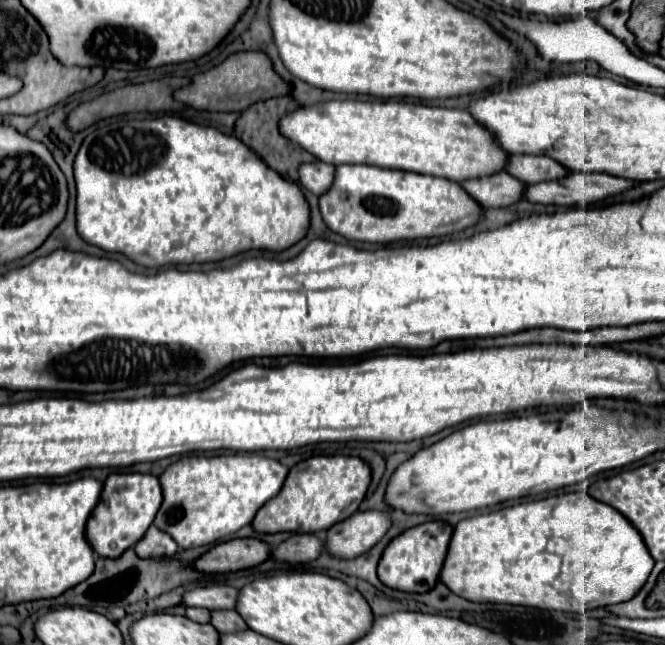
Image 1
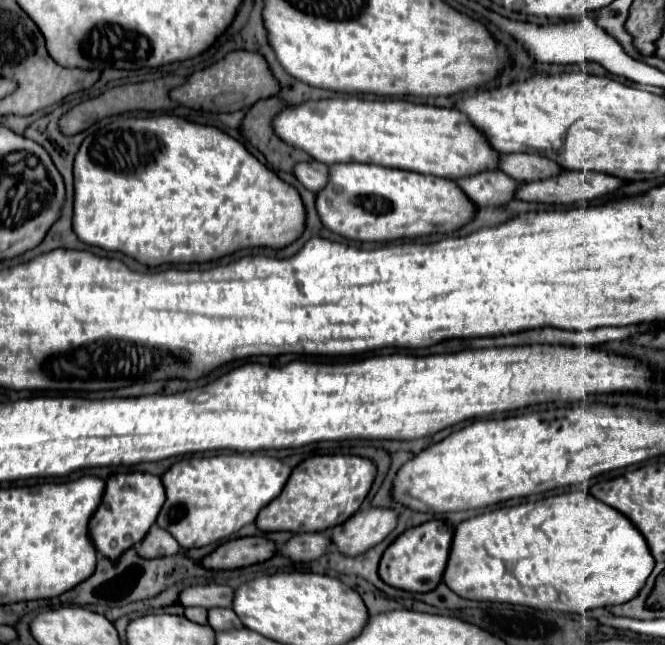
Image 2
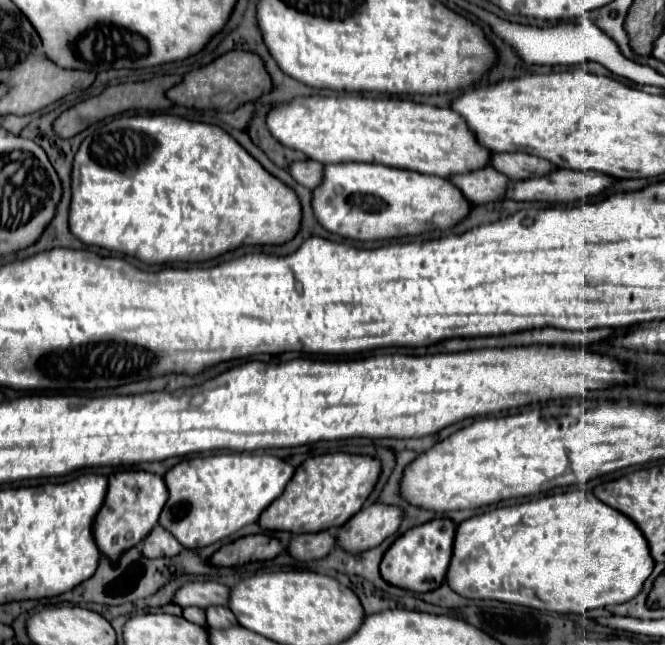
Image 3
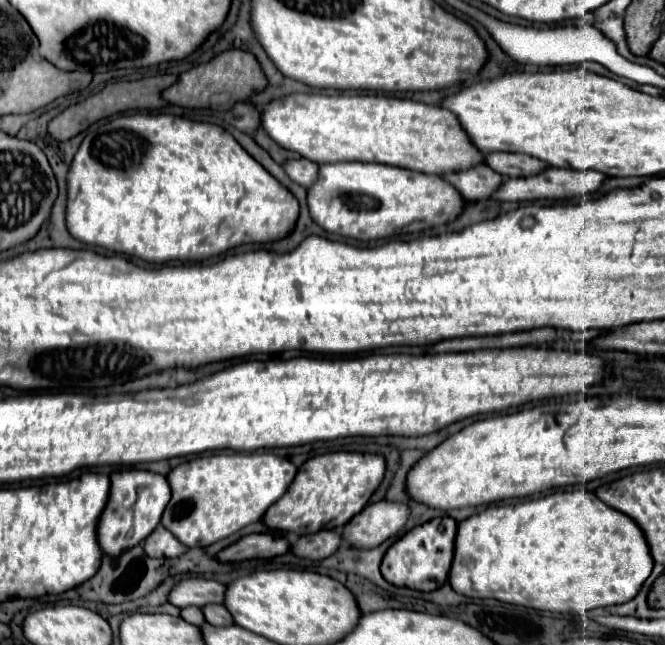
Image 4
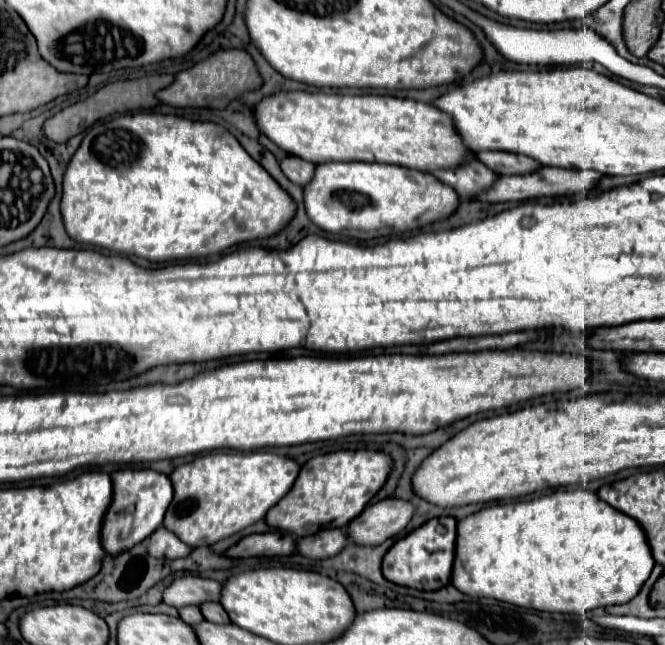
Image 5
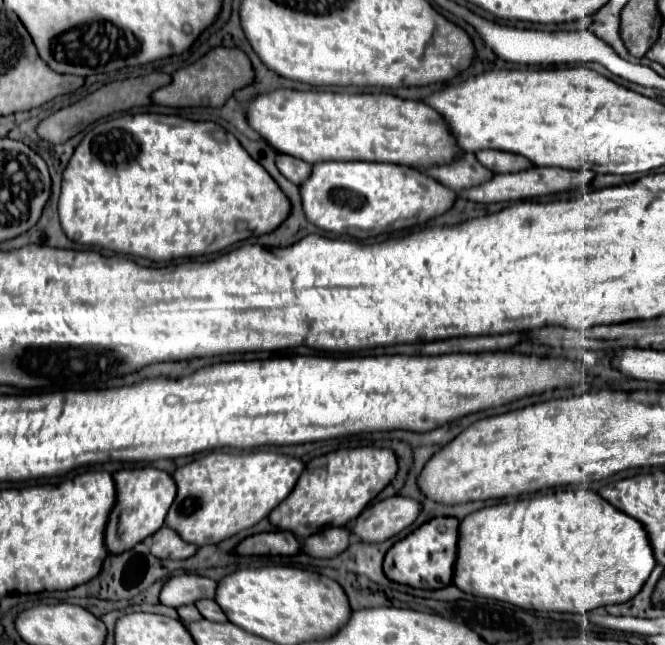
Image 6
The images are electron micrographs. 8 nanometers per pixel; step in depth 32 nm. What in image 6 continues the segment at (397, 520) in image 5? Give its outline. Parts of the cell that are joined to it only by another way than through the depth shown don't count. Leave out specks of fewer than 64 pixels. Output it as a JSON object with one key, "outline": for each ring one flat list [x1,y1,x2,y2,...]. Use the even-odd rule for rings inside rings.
{"outline":[[392,496,368,506,350,524,350,532,358,536,360,542,378,544,410,526,418,514,420,514,418,502,402,496]]}

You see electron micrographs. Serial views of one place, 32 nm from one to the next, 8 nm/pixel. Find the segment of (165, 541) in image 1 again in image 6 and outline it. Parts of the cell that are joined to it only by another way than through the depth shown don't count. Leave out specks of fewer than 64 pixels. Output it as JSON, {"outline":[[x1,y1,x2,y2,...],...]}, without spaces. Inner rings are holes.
{"outline":[[162,526,152,538,150,538,150,552,156,558,172,558,172,560,182,560,190,558,196,552,196,546,184,542,174,530]]}

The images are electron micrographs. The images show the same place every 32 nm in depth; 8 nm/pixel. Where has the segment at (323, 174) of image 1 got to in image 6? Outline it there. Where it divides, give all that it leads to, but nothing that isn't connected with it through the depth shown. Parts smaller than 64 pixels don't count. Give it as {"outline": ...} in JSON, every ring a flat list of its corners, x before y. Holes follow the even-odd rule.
{"outline":[[280,154,276,156,276,166,278,170,294,184,302,184,310,174,312,174,312,166,304,160,298,160,298,158,292,158,288,154]]}

